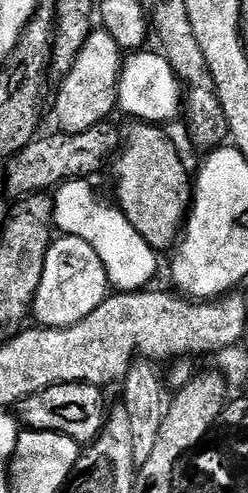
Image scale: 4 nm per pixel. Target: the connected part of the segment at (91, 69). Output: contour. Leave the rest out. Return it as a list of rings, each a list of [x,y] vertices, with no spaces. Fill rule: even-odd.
[[[94,30],[90,32],[83,50],[79,52],[79,58],[75,60],[75,66],[61,81],[61,90],[57,94],[57,124],[62,133],[83,134],[91,130],[91,126],[104,124],[110,119],[112,112],[118,111],[118,92],[120,90],[121,69],[123,63],[123,51],[116,44],[115,38],[106,30]]]

